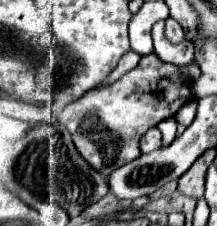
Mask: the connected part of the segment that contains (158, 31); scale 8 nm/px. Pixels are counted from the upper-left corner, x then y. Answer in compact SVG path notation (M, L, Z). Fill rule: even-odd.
M162 20L154 24L152 40L154 40L154 52L162 62L168 62L168 64L174 64L174 66L190 66L190 64L194 64L192 44L188 44L188 40L184 40L180 44L172 44L164 36L164 22Z

